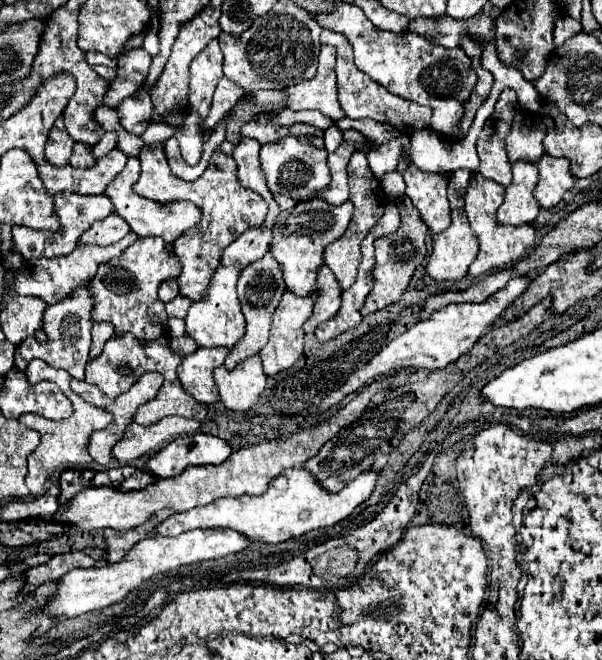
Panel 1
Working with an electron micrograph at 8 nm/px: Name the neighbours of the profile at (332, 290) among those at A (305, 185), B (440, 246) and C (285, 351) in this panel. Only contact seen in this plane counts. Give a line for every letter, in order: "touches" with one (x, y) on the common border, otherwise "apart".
A: apart
B: apart
C: touches (309, 317)

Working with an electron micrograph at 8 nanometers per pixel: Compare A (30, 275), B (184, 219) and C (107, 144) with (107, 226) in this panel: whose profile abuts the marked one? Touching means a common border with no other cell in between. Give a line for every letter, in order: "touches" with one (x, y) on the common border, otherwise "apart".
A: touches (105, 245)
B: touches (123, 218)
C: apart

